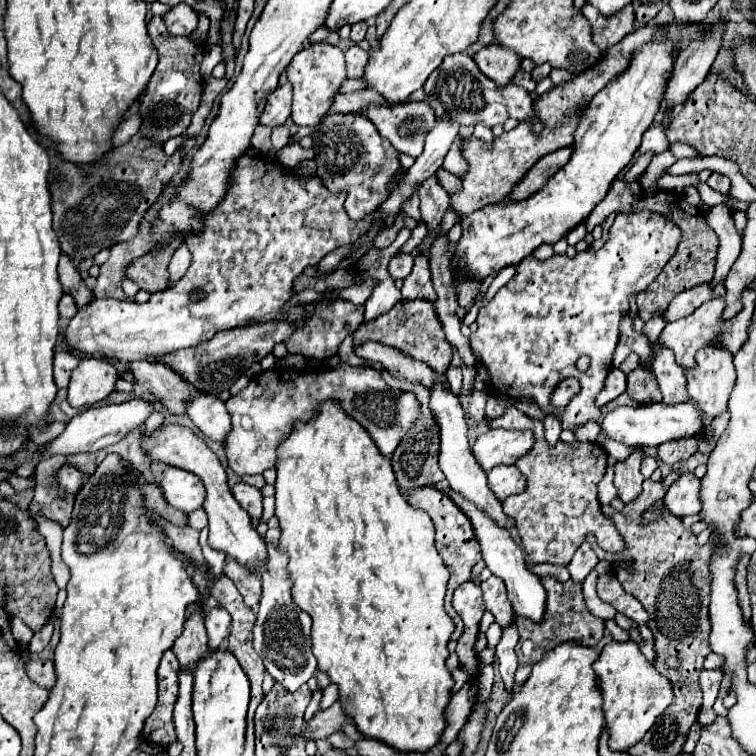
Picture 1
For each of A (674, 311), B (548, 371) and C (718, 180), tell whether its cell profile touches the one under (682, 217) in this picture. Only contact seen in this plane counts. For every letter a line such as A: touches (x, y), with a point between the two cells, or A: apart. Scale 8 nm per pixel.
A: touches (685, 290)
B: touches (671, 256)
C: apart

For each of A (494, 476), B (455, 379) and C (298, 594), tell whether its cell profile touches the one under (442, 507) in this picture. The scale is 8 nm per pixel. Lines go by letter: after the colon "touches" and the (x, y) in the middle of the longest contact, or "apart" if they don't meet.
A: apart
B: apart
C: touches (441, 559)

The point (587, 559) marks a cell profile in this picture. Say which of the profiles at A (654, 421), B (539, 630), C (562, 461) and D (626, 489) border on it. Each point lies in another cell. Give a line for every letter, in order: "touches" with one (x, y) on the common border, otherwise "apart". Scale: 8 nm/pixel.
A: apart
B: touches (575, 581)
C: touches (573, 554)
D: apart

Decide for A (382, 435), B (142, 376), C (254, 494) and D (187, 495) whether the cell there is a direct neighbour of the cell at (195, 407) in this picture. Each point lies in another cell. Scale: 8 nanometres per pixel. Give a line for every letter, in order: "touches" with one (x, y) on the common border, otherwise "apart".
A: touches (230, 421)
B: touches (187, 401)
C: apart
D: apart

